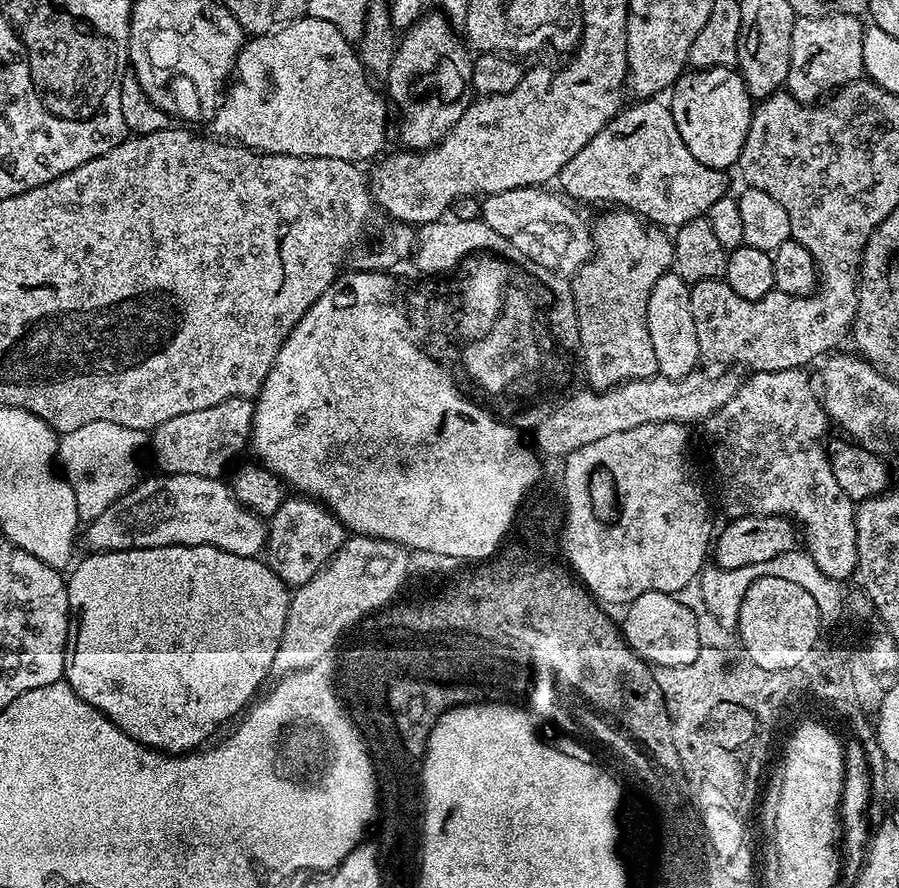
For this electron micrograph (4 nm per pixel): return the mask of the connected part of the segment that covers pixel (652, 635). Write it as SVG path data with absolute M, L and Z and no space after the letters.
M647 592L627 605L628 612L622 619L624 640L648 664L662 666L690 666L698 658L702 641L700 641L700 624L696 616L671 592Z

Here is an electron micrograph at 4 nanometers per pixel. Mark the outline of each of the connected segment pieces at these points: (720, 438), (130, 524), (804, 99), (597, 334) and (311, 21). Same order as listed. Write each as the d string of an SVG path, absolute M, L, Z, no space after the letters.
M804 368L751 373L734 398L703 421L702 428L708 435L708 460L712 463L711 491L725 517L784 516L791 520L802 533L803 547L819 570L832 580L844 582L851 572L853 575L857 571L856 508L842 486L838 486L828 461L829 449L820 441L830 429L830 421L806 373Z
M155 474L149 480L141 479L135 486L130 489L125 496L113 502L110 506L106 506L106 510L102 510L102 514L98 514L98 518L94 518L87 525L88 528L88 544L92 552L117 552L118 550L130 550L131 548L153 548L154 546L170 546L177 544L178 546L198 546L199 544L209 544L218 550L226 550L230 554L238 554L239 556L259 557L265 551L265 545L268 543L269 525L265 523L260 516L253 512L250 508L245 508L236 500L236 495L223 479L214 477L198 477L195 474Z
M836 12L832 16L801 16L797 19L794 26L794 38L790 46L790 74L788 75L788 82L786 91L792 95L799 104L815 104L821 98L827 97L829 94L836 91L837 88L843 88L845 84L852 83L853 80L861 79L864 76L864 62L862 60L862 42L864 41L865 25L859 24L861 21L855 16L847 16L841 12Z
M610 210L595 225L591 225L593 254L588 263L577 268L571 277L572 293L578 314L582 367L593 389L603 390L625 384L628 380L645 380L657 375L658 358L650 346L650 330L646 326L646 306L654 282L672 268L672 240L659 226L645 222L631 210Z
M305 14L265 36L252 36L245 43L236 60L234 79L227 85L211 117L211 131L217 137L243 144L245 148L253 148L256 152L342 158L353 162L368 160L376 155L379 157L385 151L384 143L388 140L390 104L368 83L369 77L353 41L347 40L338 26L330 26L330 22L322 22L322 18Z

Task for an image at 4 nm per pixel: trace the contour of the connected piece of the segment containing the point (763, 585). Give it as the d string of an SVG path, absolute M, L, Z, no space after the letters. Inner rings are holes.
M762 576L746 590L742 598L741 610L738 612L738 620L735 631L740 632L740 644L748 655L747 663L762 670L788 671L796 667L796 661L800 660L808 651L809 644L812 644L812 637L816 632L816 614L818 603L814 600L809 591L792 581L783 578Z

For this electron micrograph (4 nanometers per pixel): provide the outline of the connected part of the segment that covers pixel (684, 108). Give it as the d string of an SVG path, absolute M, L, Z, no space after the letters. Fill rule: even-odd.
M735 67L702 68L685 71L670 89L670 107L674 126L686 142L686 150L711 168L728 170L742 154L746 134L750 130L754 101L748 95L744 79Z

